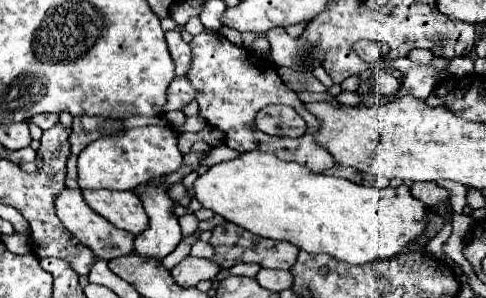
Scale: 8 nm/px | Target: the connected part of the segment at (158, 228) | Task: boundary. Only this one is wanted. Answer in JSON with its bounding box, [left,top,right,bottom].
[135,179,181,259]

